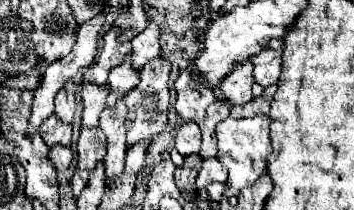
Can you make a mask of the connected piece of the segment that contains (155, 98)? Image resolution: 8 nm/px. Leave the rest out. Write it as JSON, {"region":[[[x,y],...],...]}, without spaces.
{"region":[[[162,56],[150,60],[140,70],[140,84],[132,88],[126,94],[126,106],[128,106],[128,118],[126,118],[126,130],[128,130],[128,146],[138,140],[152,140],[156,134],[160,134],[166,128],[166,114],[168,114],[168,76],[170,76],[170,62],[166,62]]]}

